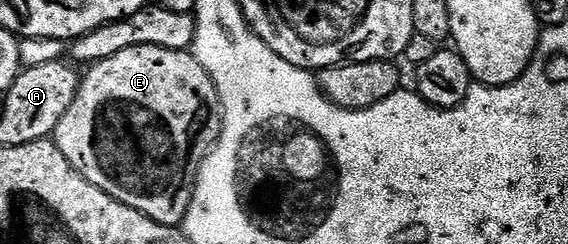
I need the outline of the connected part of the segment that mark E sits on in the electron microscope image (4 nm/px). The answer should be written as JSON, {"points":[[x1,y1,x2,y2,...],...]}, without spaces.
{"points":[[157,46,126,48,122,52,118,52,118,56,110,56,101,62,91,63,87,67,87,70,83,77,81,77,80,90,76,93,76,98,70,104,66,116,62,116,62,120,56,126,56,133,54,135,56,146,62,152,62,156,66,156,66,160,70,160,73,168,86,181,97,186,102,192,106,192,114,200,118,200,122,204,126,204,130,208,142,212,150,220,154,220,158,224,179,227,183,223,185,216,187,216,188,209,192,203,192,194,196,190,196,174,199,172,200,166,204,162,204,158,207,156,209,150,220,139,222,111,220,108,220,97,216,91,214,80,208,75,206,68,202,68,202,64,198,64,198,60,191,52,158,48]]}

